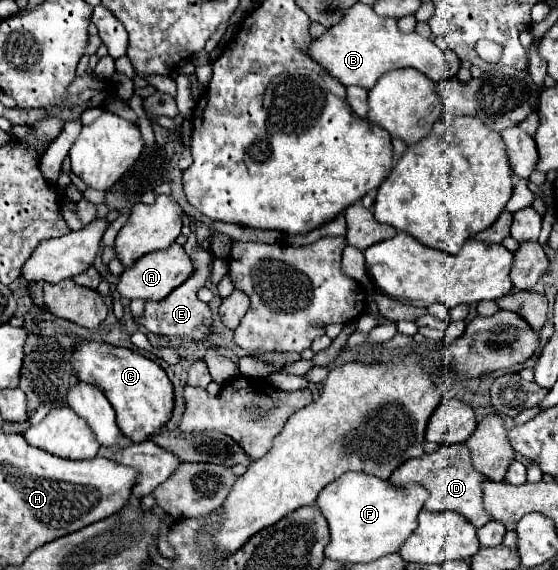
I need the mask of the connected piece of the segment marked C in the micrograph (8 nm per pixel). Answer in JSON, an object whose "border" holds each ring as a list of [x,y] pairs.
{"border":[[[79,341],[71,355],[71,367],[77,381],[93,383],[103,391],[117,413],[119,429],[135,443],[157,433],[169,421],[173,411],[173,385],[155,361],[137,351],[99,341]]]}

